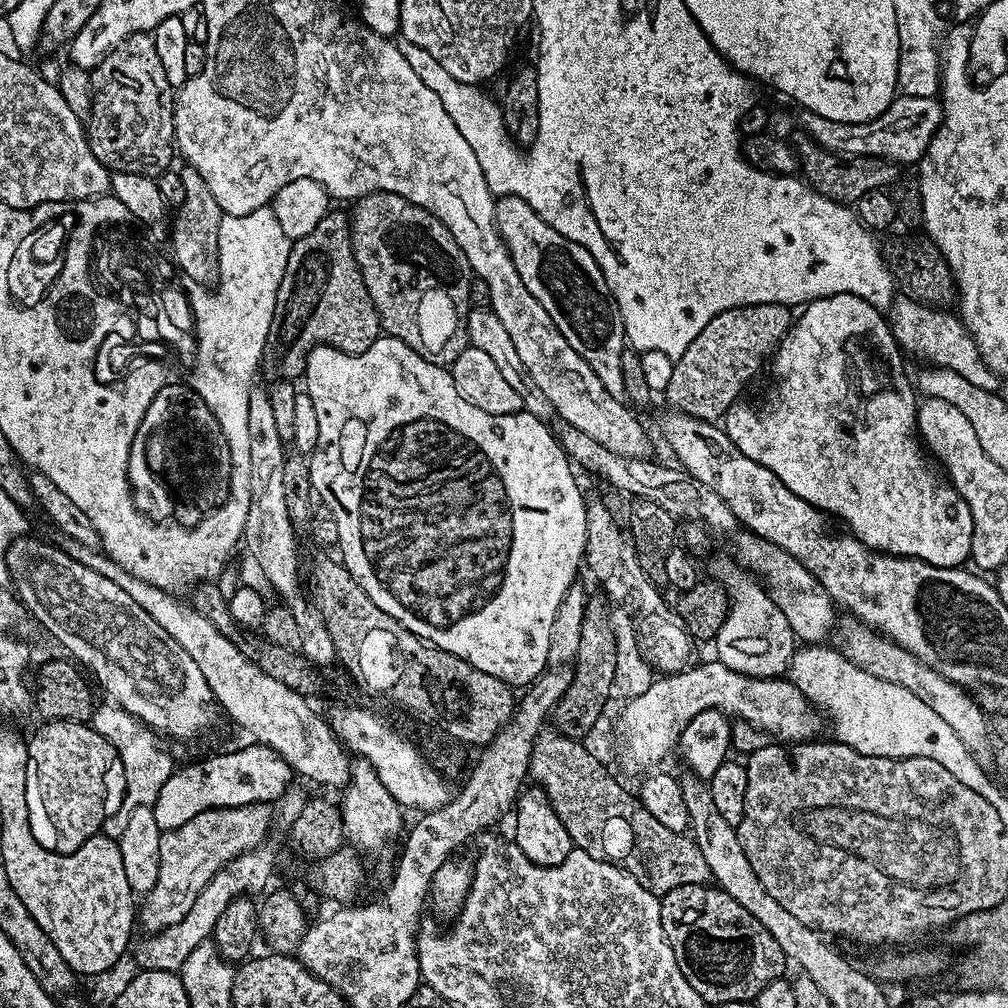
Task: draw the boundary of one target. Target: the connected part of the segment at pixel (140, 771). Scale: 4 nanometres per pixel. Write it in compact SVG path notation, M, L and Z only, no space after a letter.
M107 703L101 708L99 705L93 711L90 721L92 729L102 734L116 748L117 757L124 771L123 807L125 804L125 809L128 810L147 808L158 798L158 790L162 790L166 778L170 778L170 774L174 771L174 763L172 764L171 758L152 741L153 733L135 716L115 703Z

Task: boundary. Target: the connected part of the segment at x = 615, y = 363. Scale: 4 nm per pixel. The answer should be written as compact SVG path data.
M501 196L494 210L496 229L510 254L522 286L534 294L538 306L550 314L554 326L570 346L594 370L602 386L614 396L625 399L620 355L626 348L624 323L606 286L606 278L594 262L590 250L570 242L550 226L522 198Z

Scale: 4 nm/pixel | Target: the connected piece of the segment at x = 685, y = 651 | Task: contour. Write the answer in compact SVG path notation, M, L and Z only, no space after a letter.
M589 499L587 501L586 512L586 546L584 547L583 563L586 568L592 571L592 576L601 584L603 595L617 608L625 608L629 616L632 617L632 625L636 627L636 639L639 640L644 659L652 665L653 669L664 674L683 672L689 667L692 656L694 641L690 633L686 630L686 622L678 618L678 614L673 610L671 603L666 599L665 593L656 588L647 580L647 576L638 566L633 543L626 537L623 527L616 525L616 520L612 517L612 512L600 500Z

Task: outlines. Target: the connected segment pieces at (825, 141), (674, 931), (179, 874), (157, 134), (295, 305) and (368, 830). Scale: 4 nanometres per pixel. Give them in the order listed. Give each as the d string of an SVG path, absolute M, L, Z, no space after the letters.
M897 95L892 104L886 110L882 110L878 118L870 122L857 124L834 122L830 118L822 118L813 112L800 110L797 113L796 120L800 123L799 131L814 142L818 142L818 146L822 146L827 152L833 152L836 156L880 158L889 160L897 166L919 165L921 158L924 157L926 146L930 146L944 117L941 101L936 96L914 98L902 95Z
M683 884L663 893L659 901L662 930L670 942L670 950L674 950L678 970L682 970L682 978L686 978L690 986L694 986L705 1005L722 1006L726 1002L739 1000L755 1001L761 990L785 975L786 959L782 947L778 946L773 935L767 932L765 926L762 926L753 914L744 910L720 887L708 884Z
M252 803L242 807L215 808L214 810L203 811L202 814L190 818L183 826L176 827L174 831L161 833L160 836L160 865L158 866L158 882L143 897L144 912L139 913L138 920L144 923L145 933L158 932L162 928L168 928L174 922L178 922L194 906L198 894L222 870L234 857L261 847L268 836L268 823L272 816L268 813L269 805Z
M139 32L133 36L128 36L122 43L114 49L110 54L106 54L106 58L97 68L91 69L92 77L92 113L86 118L86 135L88 137L88 145L94 154L94 158L98 162L102 162L102 166L108 169L109 173L125 172L126 174L140 174L153 178L157 178L163 172L169 171L173 167L172 156L174 157L174 122L172 121L172 109L174 107L174 92L168 86L166 78L166 70L162 70L162 61L158 58L158 50L154 50L154 42L151 35L147 32Z
M329 210L322 222L318 222L318 226L310 230L310 234L293 243L290 258L286 262L286 274L282 274L282 286L278 286L276 291L274 318L270 322L270 334L264 347L264 356L267 363L268 360L272 363L272 368L280 375L277 377L281 381L292 382L303 377L308 356L319 344L328 344L331 348L357 356L360 352L370 350L370 346L379 340L381 335L380 319L370 302L366 282L362 282L356 259L353 258L349 213Z
M356 758L351 761L351 776L342 794L344 797L339 798L338 805L344 827L344 839L353 849L359 850L361 853L376 852L383 844L390 843L396 835L398 835L397 837L401 835L402 829L405 827L405 813L402 811L400 803L390 794L390 790L386 790L386 786L382 786L378 774L374 774L374 770L368 765L367 760Z

